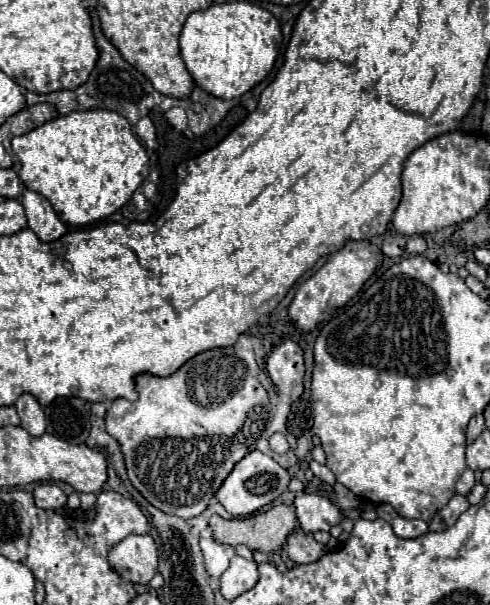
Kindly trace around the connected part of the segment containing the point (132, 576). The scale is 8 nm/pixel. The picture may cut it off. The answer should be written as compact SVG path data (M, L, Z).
M133 534L111 548L109 562L121 578L133 584L149 584L149 580L157 574L159 550L149 534Z

